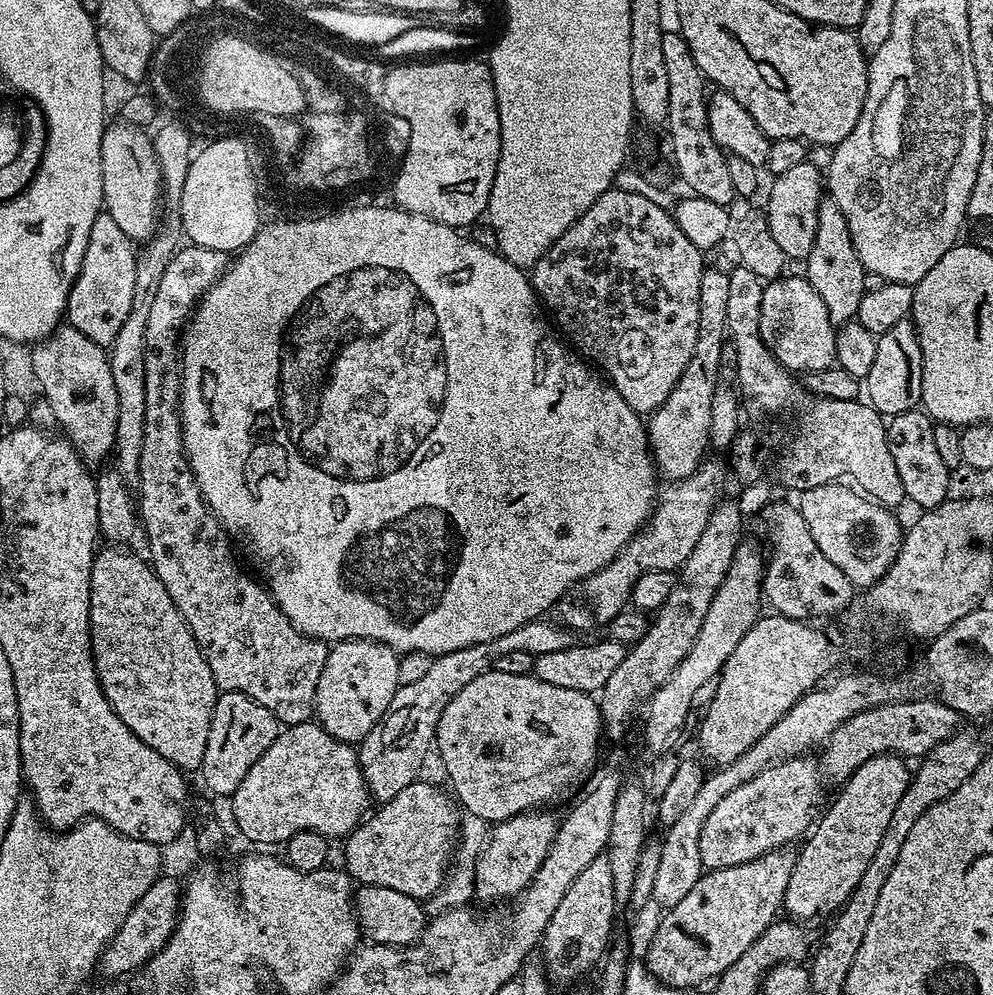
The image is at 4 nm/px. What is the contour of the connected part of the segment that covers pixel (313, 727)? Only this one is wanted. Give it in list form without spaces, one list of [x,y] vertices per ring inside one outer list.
[[[309,722],[306,724],[289,724],[274,738],[274,742],[270,742],[270,746],[266,750],[266,754],[262,754],[262,758],[258,758],[258,762],[254,762],[254,766],[250,766],[250,770],[246,770],[246,778],[242,778],[242,782],[238,786],[238,790],[230,797],[232,804],[232,816],[236,819],[236,828],[248,840],[253,840],[256,846],[264,846],[260,844],[280,844],[283,845],[294,834],[299,832],[317,832],[329,838],[347,837],[348,833],[354,831],[360,825],[360,821],[365,819],[366,811],[364,807],[370,803],[370,793],[364,782],[363,771],[360,768],[357,749],[351,744],[343,744],[338,738],[334,738],[319,722]]]

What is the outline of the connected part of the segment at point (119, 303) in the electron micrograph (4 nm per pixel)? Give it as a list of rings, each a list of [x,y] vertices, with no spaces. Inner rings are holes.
[[[107,214],[94,218],[94,226],[90,226],[90,240],[86,242],[86,252],[82,254],[82,264],[76,275],[76,281],[72,283],[66,309],[67,323],[71,324],[74,330],[86,334],[90,342],[111,346],[114,338],[118,338],[118,330],[122,330],[122,322],[126,322],[126,314],[130,314],[130,302],[134,302],[136,256],[134,242],[126,234],[122,234],[121,228],[114,223],[114,218],[110,218]]]

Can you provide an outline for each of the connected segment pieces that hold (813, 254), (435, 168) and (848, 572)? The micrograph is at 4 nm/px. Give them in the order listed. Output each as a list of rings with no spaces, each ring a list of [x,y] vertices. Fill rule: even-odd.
[[[830,198],[820,201],[818,230],[814,234],[814,246],[810,246],[806,267],[808,267],[806,279],[818,292],[818,298],[826,302],[826,314],[830,314],[830,322],[839,326],[856,319],[858,302],[862,302],[866,291],[866,283],[864,284],[866,273],[854,250],[850,228],[846,226],[846,218]]]
[[[440,58],[437,64],[420,64],[424,62],[400,62],[389,67],[385,71],[384,79],[388,83],[388,97],[392,99],[392,104],[412,120],[412,156],[408,156],[408,164],[404,164],[404,176],[400,176],[400,197],[395,203],[406,212],[413,212],[419,216],[430,218],[434,222],[442,222],[446,226],[457,230],[467,229],[477,223],[487,213],[488,199],[491,196],[491,186],[495,178],[495,170],[498,166],[500,150],[500,119],[498,118],[498,104],[492,85],[492,72],[487,63],[476,60],[446,60],[450,58]]]
[[[833,482],[801,492],[798,496],[798,507],[802,518],[806,518],[806,526],[810,526],[814,542],[818,542],[818,550],[822,550],[822,554],[826,554],[826,558],[830,558],[830,562],[834,562],[834,566],[842,570],[842,574],[851,584],[871,586],[878,583],[890,570],[900,549],[902,524],[900,528],[899,522],[896,521],[897,513],[893,509],[885,508],[883,504],[869,498],[855,487],[843,488],[842,485],[843,483]]]

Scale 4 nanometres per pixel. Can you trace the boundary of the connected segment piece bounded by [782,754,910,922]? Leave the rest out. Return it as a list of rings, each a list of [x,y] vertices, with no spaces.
[[[881,754],[858,766],[852,777],[844,781],[828,813],[819,817],[814,831],[803,841],[804,849],[796,852],[790,886],[786,886],[782,905],[793,921],[831,917],[850,898],[866,866],[870,866],[870,858],[878,851],[878,842],[882,842],[894,809],[902,802],[902,794],[906,794],[910,768],[908,772],[904,764],[907,763],[895,754]]]

